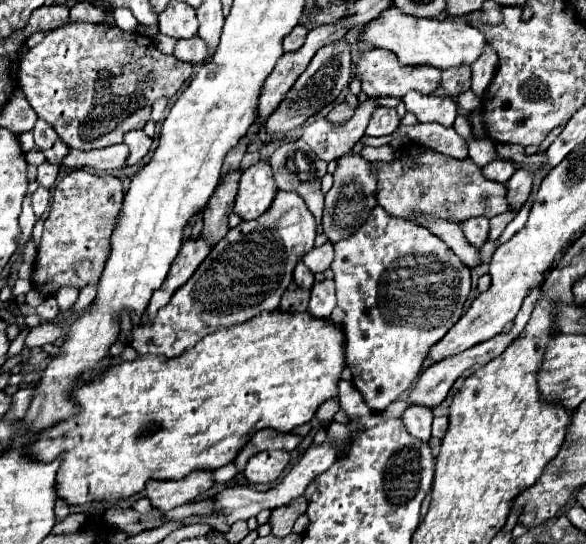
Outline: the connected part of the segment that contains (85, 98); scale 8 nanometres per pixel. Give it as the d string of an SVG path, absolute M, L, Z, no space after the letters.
M68 23L56 31L50 31L42 43L24 55L20 61L18 79L20 89L36 115L48 121L68 147L92 151L122 143L126 131L144 129L150 119L152 103L160 97L174 97L190 75L190 63L182 63L174 55L164 55L146 35L126 33L118 27L102 23Z

